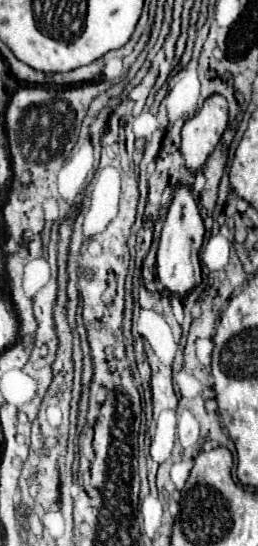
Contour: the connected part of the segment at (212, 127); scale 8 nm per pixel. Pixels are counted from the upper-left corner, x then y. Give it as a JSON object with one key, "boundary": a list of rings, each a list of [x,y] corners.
{"boundary":[[[212,93],[204,101],[200,111],[192,119],[188,119],[182,127],[180,151],[190,171],[206,167],[208,155],[218,145],[226,125],[228,125],[228,103],[222,95]]]}

